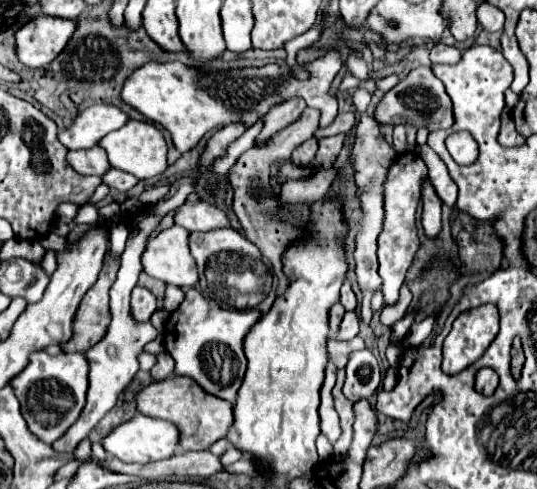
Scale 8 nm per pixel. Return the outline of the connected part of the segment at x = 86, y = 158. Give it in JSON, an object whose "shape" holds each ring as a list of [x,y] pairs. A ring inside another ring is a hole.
{"shape":[[[95,146],[91,150],[75,150],[67,154],[67,160],[71,162],[71,166],[75,170],[79,170],[79,174],[93,174],[93,176],[103,176],[111,164],[107,160],[107,154],[101,146]]]}

